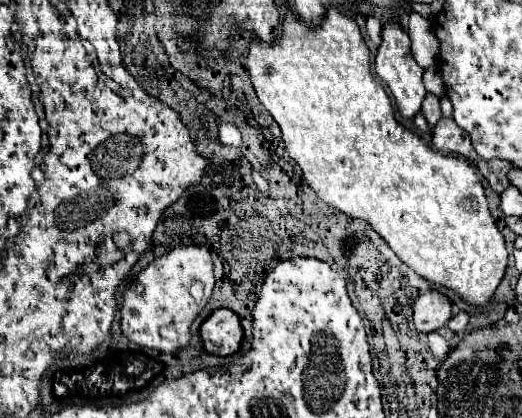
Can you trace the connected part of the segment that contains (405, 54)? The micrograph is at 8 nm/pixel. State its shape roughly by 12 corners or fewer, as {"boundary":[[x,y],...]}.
{"boundary":[[383,26],[375,72],[401,116],[421,110],[427,90],[409,32]]}

